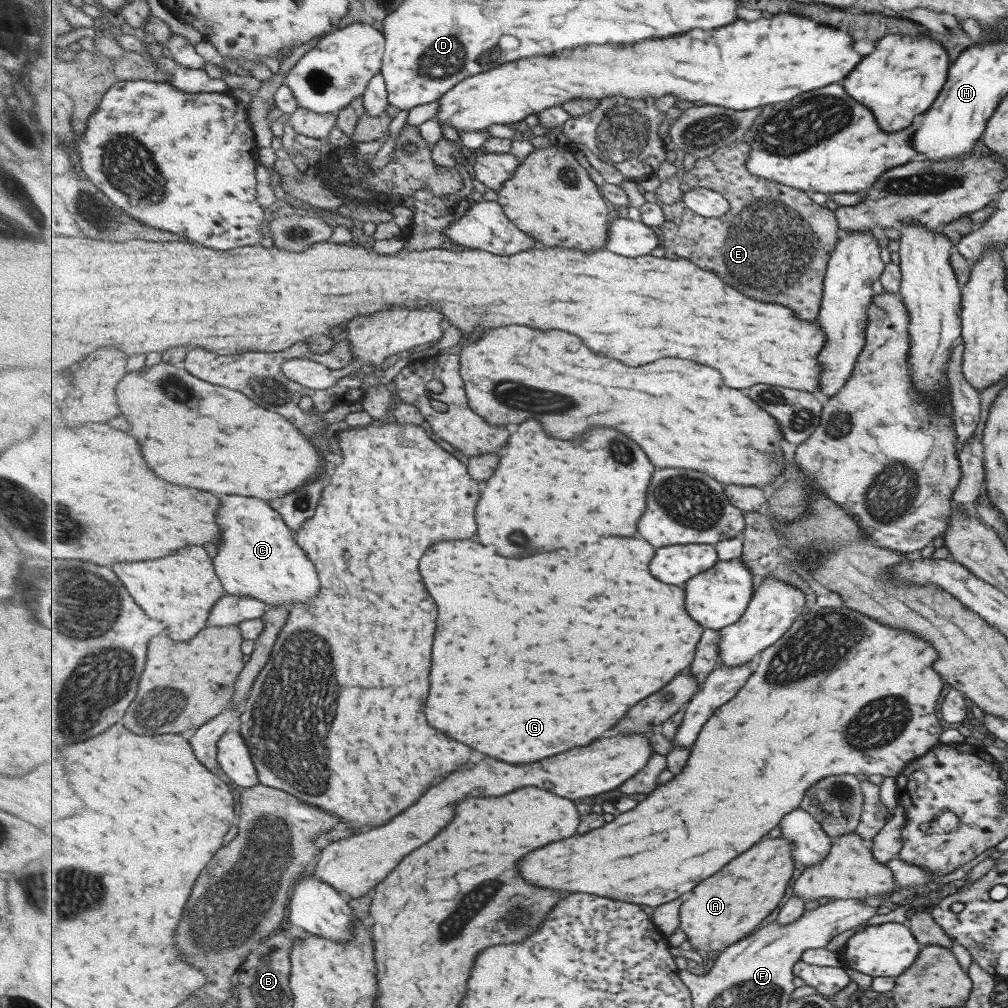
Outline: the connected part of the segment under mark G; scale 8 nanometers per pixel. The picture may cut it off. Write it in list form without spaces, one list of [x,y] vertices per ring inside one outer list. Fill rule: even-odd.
[[[619,536],[601,538],[597,544],[591,544],[585,550],[581,548],[559,550],[559,552],[547,552],[519,560],[497,556],[483,544],[471,540],[451,540],[451,542],[435,544],[433,550],[425,554],[425,560],[421,560],[421,574],[425,576],[425,586],[429,588],[429,594],[439,604],[439,626],[437,626],[437,640],[433,648],[433,684],[427,702],[429,724],[433,724],[433,728],[441,732],[447,732],[455,740],[461,740],[463,744],[481,750],[487,756],[511,764],[539,762],[543,758],[567,752],[577,746],[589,746],[593,740],[601,738],[603,732],[619,724],[635,704],[659,692],[679,672],[691,667],[696,658],[697,644],[704,635],[705,628],[697,620],[693,620],[687,612],[685,590],[673,584],[665,584],[651,576],[649,564],[653,558],[655,558],[655,548],[647,540],[619,538]],[[591,564],[597,564],[597,570],[591,570]],[[577,628],[591,628],[591,630],[585,630],[585,634],[579,636]]]

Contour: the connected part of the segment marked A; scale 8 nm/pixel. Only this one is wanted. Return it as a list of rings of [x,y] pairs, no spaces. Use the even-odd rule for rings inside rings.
[[[787,837],[765,838],[755,848],[732,860],[717,875],[701,882],[680,908],[680,928],[686,933],[687,942],[698,952],[722,952],[727,947],[743,940],[775,910],[783,894],[795,876],[793,841]]]

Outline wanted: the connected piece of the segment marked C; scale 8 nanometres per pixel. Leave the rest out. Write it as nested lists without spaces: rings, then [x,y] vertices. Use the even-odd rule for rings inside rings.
[[[223,496],[219,520],[225,534],[215,564],[228,594],[259,598],[265,600],[269,608],[285,606],[289,611],[297,604],[307,604],[319,594],[321,580],[313,562],[303,552],[295,532],[284,522],[281,513],[265,500]]]

